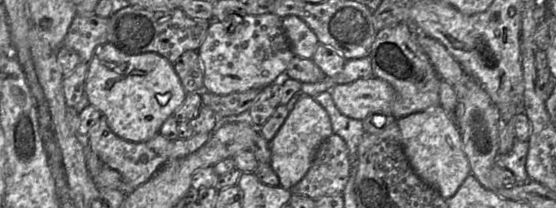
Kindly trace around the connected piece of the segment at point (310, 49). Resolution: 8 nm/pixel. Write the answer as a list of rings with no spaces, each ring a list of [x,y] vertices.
[[[297,16],[282,18],[282,25],[295,56],[311,59],[319,41],[308,25]]]

